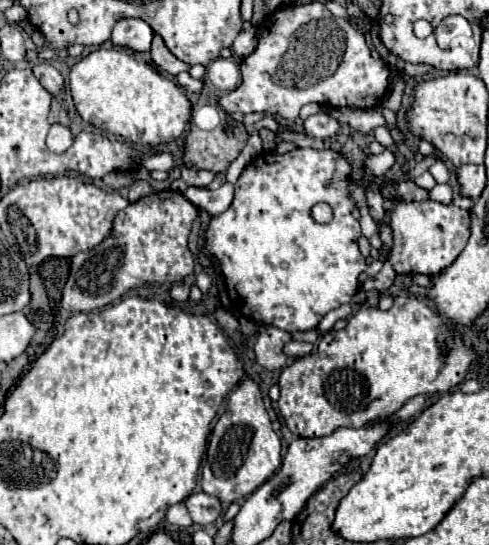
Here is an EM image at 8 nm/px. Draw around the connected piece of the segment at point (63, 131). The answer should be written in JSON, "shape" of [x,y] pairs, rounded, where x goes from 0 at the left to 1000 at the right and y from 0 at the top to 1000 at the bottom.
{"shape":[[[106,228],[102,242],[98,242],[98,257],[94,257],[94,264],[106,279],[127,283],[131,275],[139,275],[147,268],[147,261],[151,261],[151,250],[147,250],[143,235],[123,231],[123,228]]]}

